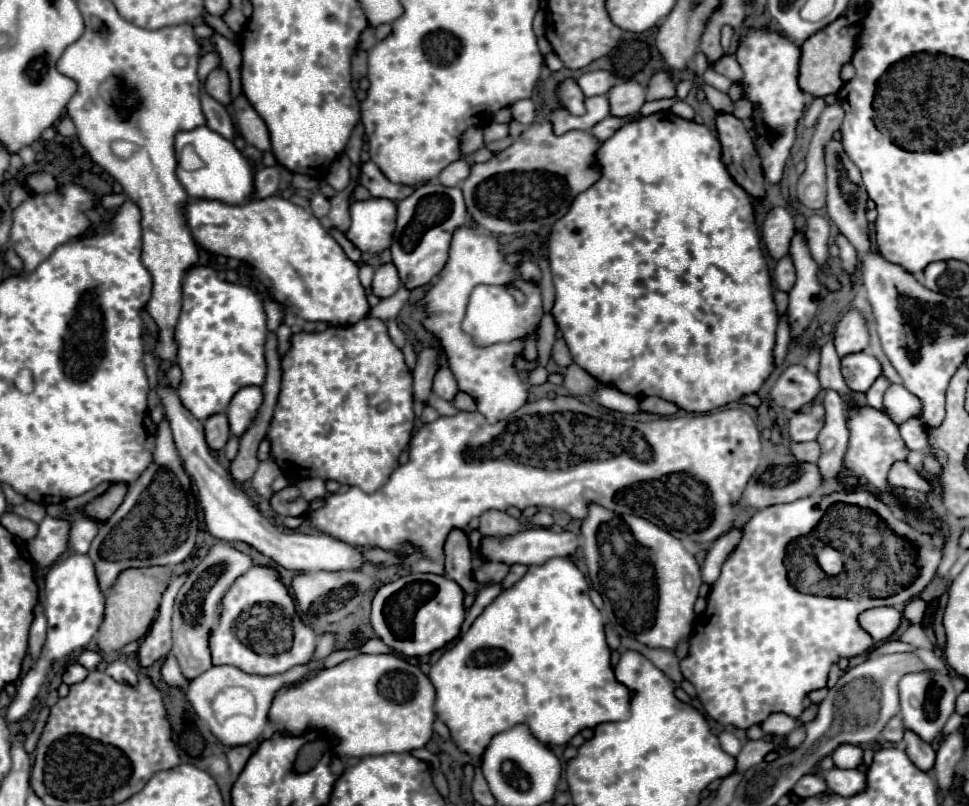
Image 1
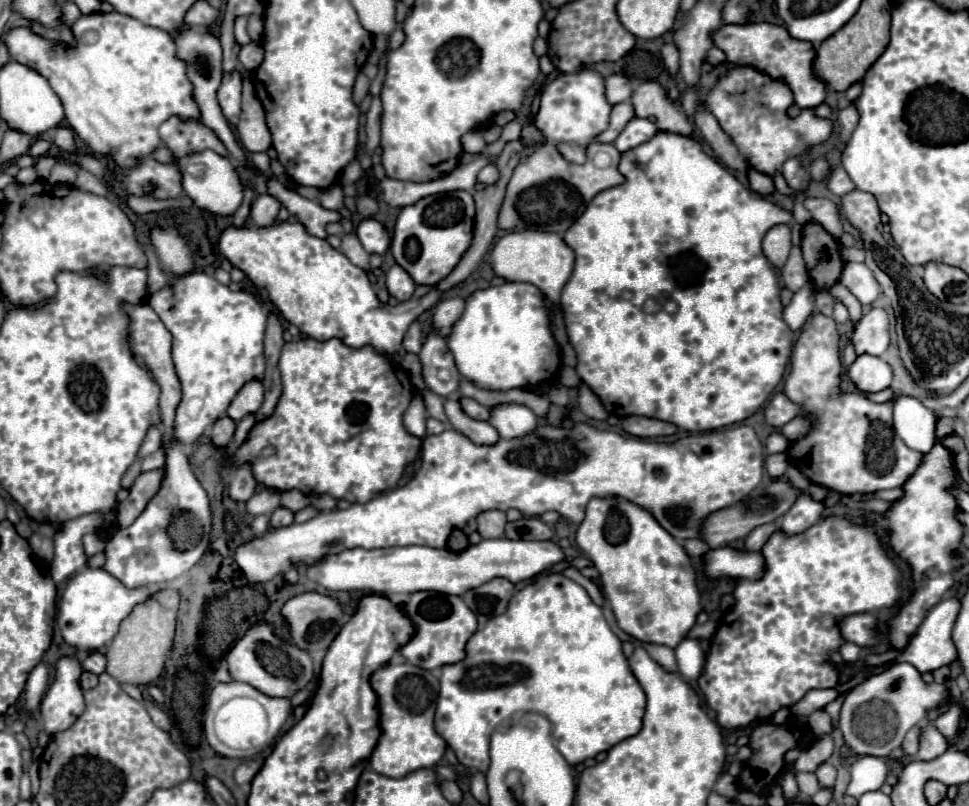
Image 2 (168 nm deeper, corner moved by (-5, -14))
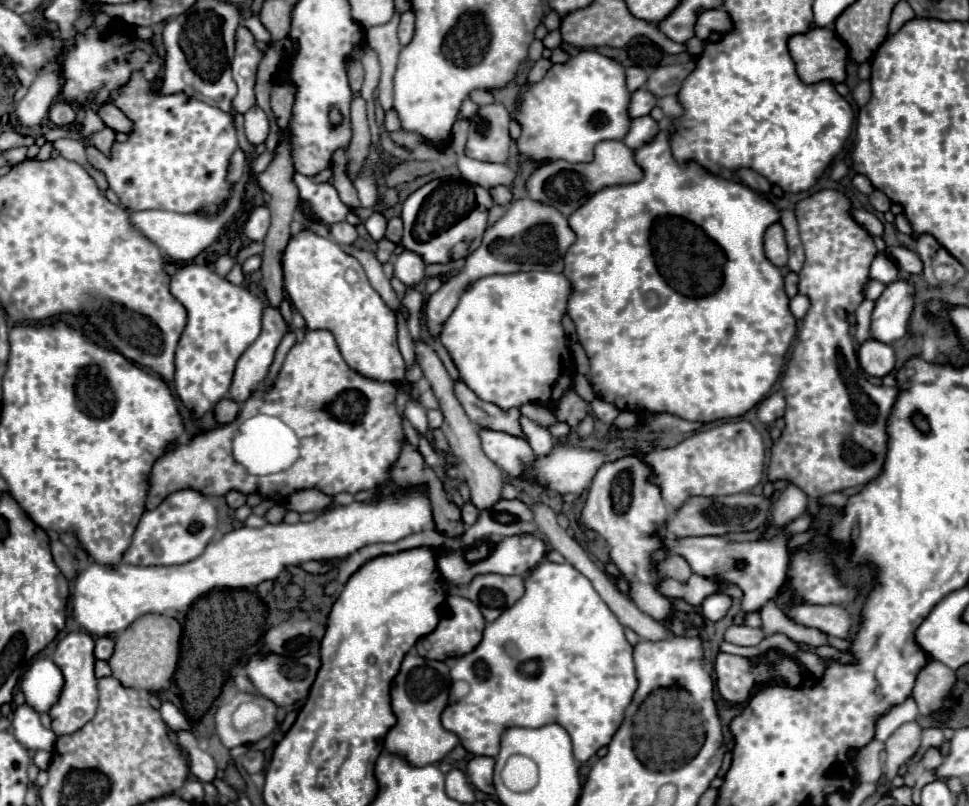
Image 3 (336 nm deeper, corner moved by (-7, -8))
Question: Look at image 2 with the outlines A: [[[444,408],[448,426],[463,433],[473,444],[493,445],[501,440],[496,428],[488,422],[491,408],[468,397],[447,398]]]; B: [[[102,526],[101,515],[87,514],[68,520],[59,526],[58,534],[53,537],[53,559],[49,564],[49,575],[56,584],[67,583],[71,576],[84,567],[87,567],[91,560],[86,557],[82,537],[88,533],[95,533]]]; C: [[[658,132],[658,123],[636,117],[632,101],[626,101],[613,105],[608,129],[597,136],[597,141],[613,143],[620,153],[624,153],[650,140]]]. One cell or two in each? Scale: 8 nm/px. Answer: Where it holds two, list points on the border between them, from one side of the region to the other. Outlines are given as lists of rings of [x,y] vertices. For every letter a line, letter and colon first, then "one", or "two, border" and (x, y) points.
A: two, border (458, 398), (461, 409), (467, 415), (477, 420), (487, 421)
B: one
C: two, border (635, 117), (619, 132), (613, 142)

